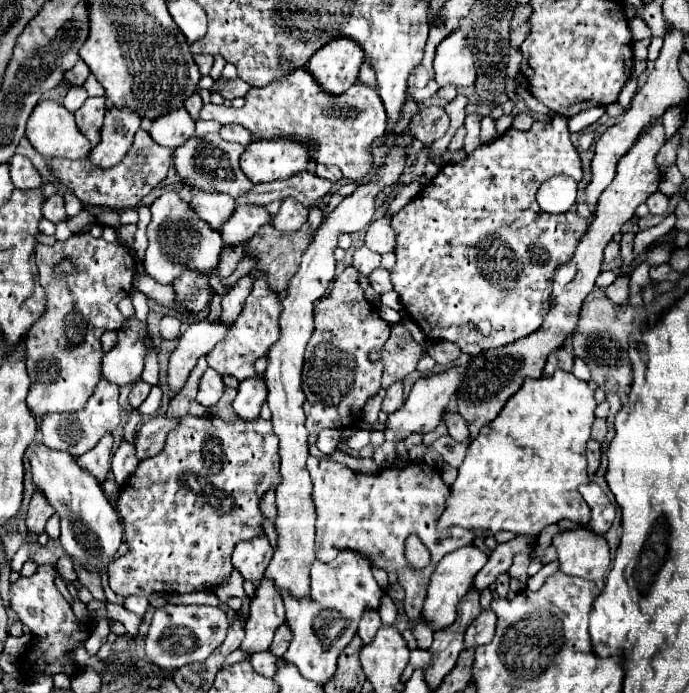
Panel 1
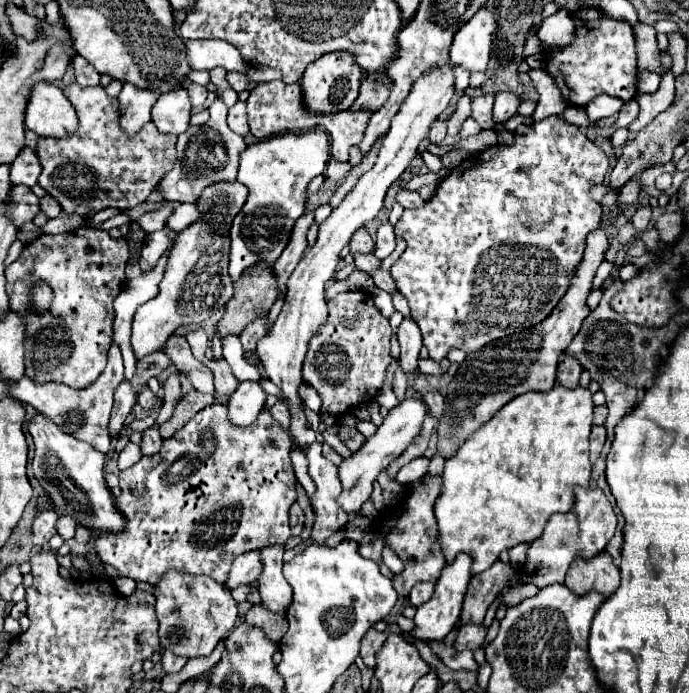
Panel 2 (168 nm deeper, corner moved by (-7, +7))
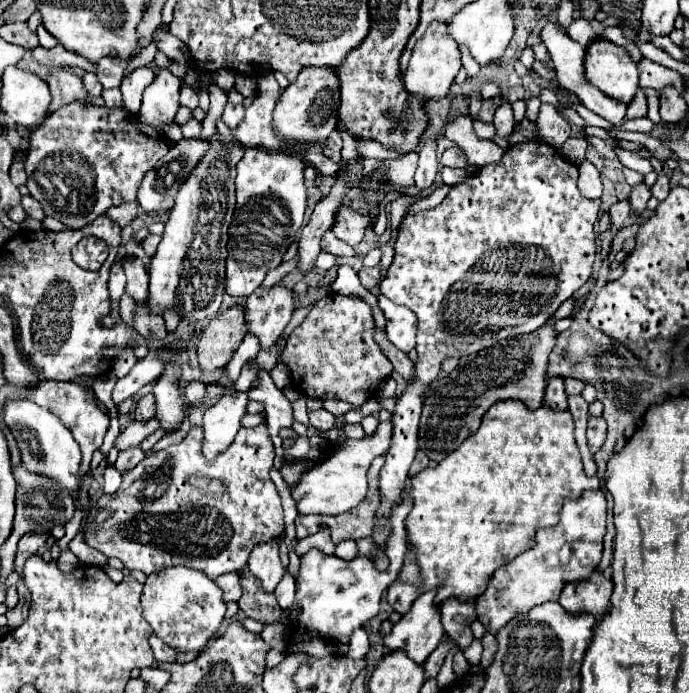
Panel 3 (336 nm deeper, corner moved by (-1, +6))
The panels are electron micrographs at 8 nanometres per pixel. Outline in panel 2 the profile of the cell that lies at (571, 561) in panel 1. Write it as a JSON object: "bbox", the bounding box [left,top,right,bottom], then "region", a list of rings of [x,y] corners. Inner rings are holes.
{"bbox":[565,550,619,596],"region":[[[603,550],[601,556],[591,556],[591,560],[575,560],[567,572],[565,586],[575,594],[595,590],[603,596],[611,596],[619,588],[619,570],[613,558]]]}

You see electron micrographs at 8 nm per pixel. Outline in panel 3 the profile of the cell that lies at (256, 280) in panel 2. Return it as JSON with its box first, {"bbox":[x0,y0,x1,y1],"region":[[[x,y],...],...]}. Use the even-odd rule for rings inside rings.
{"bbox":[197,305,245,373],"region":[[[235,305],[213,319],[197,343],[199,367],[205,373],[223,369],[245,337],[245,311]]]}

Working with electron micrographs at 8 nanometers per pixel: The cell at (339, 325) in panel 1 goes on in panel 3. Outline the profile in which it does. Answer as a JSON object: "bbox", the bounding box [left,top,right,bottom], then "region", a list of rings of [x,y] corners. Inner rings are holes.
{"bbox":[283,293,393,405],"region":[[[329,293],[317,301],[305,321],[289,335],[283,351],[293,385],[311,399],[341,399],[351,405],[363,405],[371,399],[393,371],[373,341],[373,323],[371,307],[359,297]]]}

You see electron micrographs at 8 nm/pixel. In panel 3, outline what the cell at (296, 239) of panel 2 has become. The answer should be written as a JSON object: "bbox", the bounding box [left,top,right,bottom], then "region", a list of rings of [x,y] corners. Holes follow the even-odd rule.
{"bbox":[245,287,293,349],"region":[[[259,287],[245,303],[245,327],[247,333],[259,339],[261,349],[269,349],[279,339],[285,325],[293,315],[293,297],[285,287]]]}

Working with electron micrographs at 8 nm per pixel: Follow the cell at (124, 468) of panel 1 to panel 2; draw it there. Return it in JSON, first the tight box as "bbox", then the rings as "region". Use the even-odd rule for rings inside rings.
{"bbox":[119,442,143,470],"region":[[[129,442],[123,450],[121,450],[121,454],[119,454],[119,470],[127,470],[127,468],[131,468],[133,464],[137,464],[139,460],[143,458],[143,452],[141,452],[141,448],[139,448],[139,444],[133,444],[133,442]]]}

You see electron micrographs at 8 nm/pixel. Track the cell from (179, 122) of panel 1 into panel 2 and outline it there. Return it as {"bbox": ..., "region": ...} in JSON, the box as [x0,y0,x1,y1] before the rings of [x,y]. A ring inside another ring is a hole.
{"bbox":[151,88,191,136],"region":[[[179,88],[177,92],[167,92],[159,96],[157,104],[151,110],[153,124],[163,134],[179,136],[189,128],[191,120],[191,100],[187,96],[185,88]]]}

